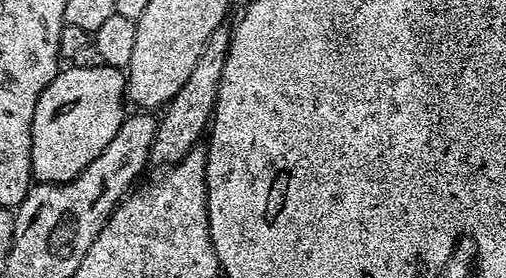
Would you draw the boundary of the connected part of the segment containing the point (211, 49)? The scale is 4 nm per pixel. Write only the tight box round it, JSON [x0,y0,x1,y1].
[151,26,232,165]

